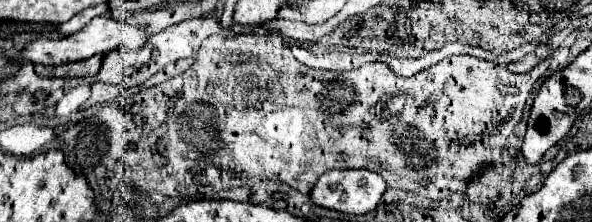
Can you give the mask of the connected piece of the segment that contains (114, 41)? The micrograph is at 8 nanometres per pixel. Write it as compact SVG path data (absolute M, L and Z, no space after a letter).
M94 17L84 29L80 29L78 33L74 33L70 37L38 39L34 43L28 43L28 47L22 51L22 57L16 61L16 65L20 61L32 61L32 63L42 63L42 65L60 65L60 63L82 61L82 59L88 59L92 55L104 55L104 53L114 51L114 49L138 51L138 49L142 49L144 41L148 37L150 37L150 33L146 31L146 27L128 25L128 23L122 23L118 19L110 19L110 17Z

